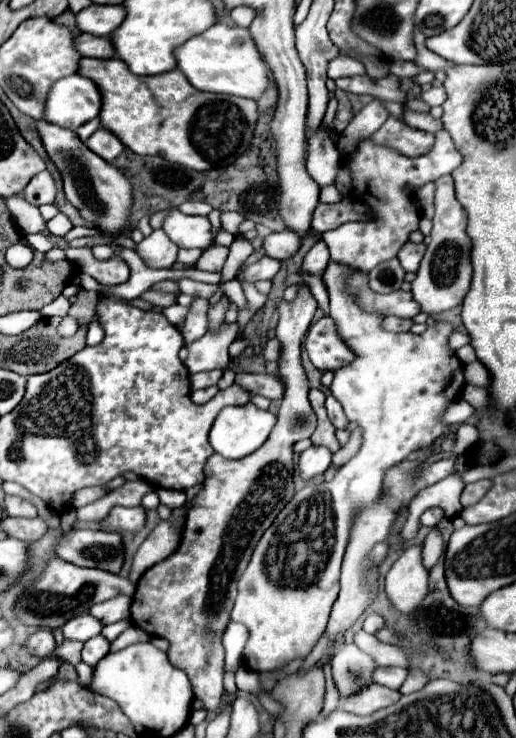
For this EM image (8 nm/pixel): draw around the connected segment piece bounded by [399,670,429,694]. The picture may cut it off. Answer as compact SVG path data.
M413 670L413 672L409 672L409 676L407 676L407 680L403 682L403 686L399 688L399 692L401 692L401 694L411 694L411 692L415 692L415 690L421 690L421 686L425 686L425 680L429 680L429 678L425 678L425 674Z

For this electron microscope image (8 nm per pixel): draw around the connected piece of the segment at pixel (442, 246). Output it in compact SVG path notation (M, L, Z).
M451 176L437 178L435 180L435 216L433 216L431 242L421 260L421 266L417 270L417 278L413 280L413 290L411 290L413 298L419 302L421 310L427 314L455 308L457 304L463 302L465 294L469 292L473 272L469 272L471 242L469 242L465 228L467 228L467 214L465 214L465 208L457 202L453 178Z

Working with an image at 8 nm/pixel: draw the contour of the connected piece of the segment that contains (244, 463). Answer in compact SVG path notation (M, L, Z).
M301 282L297 288L297 296L293 302L279 300L279 324L277 324L277 338L281 340L281 358L279 358L279 378L285 384L285 396L283 404L277 416L277 424L273 426L273 434L269 434L269 442L261 446L261 450L255 450L253 454L241 458L241 460L225 460L219 454L213 454L209 462L205 464L205 482L203 490L193 498L191 508L187 512L185 528L181 534L179 548L167 556L165 560L157 562L137 582L137 590L133 594L133 606L131 606L131 618L133 624L147 630L153 636L161 636L169 640L169 662L183 670L193 686L193 694L197 700L203 702L207 710L223 710L227 704L223 702L223 668L225 668L225 648L221 644L227 624L231 622L231 610L237 598L237 584L241 574L245 572L251 554L261 540L263 532L271 526L273 518L283 510L283 506L293 498L295 486L293 486L293 444L309 438L315 430L315 414L309 406L309 386L307 376L301 368L301 340L311 324L311 318L317 310L317 300L309 288L307 282Z

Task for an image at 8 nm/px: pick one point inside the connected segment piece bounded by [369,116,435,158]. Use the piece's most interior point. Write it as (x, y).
(395, 134)

